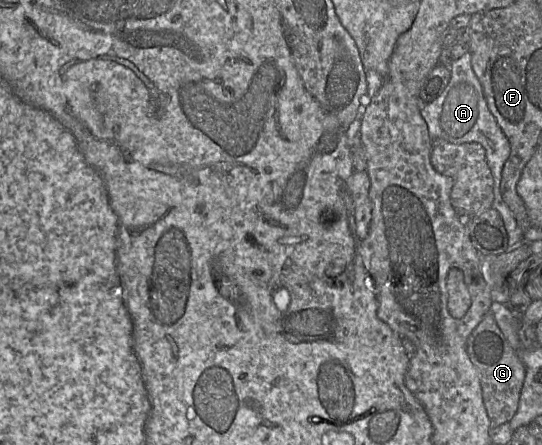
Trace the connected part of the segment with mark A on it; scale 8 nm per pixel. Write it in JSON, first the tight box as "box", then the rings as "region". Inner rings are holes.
{"box":[420,52,525,247],"region":[[[469,52],[449,66],[450,80],[442,93],[432,102],[421,104],[420,114],[425,121],[432,141],[443,140],[452,144],[477,143],[485,150],[487,165],[493,178],[494,199],[492,209],[500,215],[506,233],[508,247],[519,246],[525,240],[525,233],[518,226],[513,213],[504,203],[500,193],[502,169],[509,157],[510,146],[490,113],[481,83],[476,77]]]}

